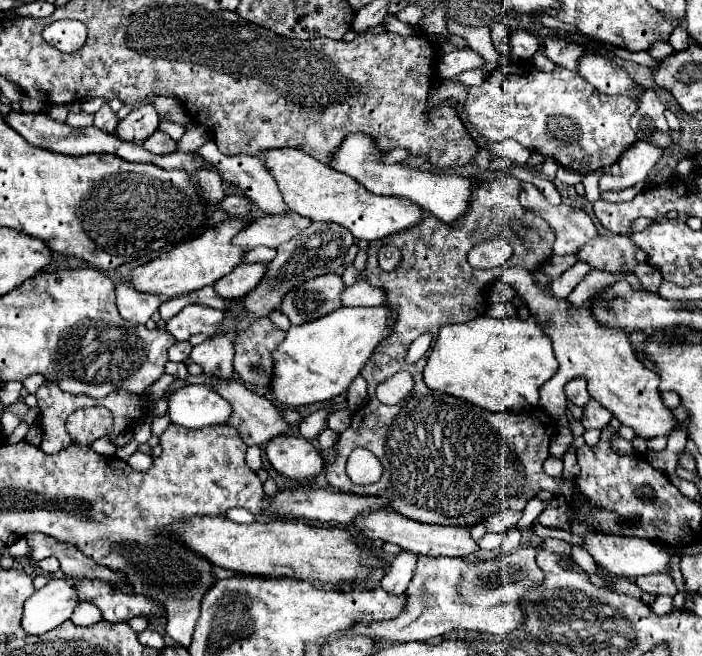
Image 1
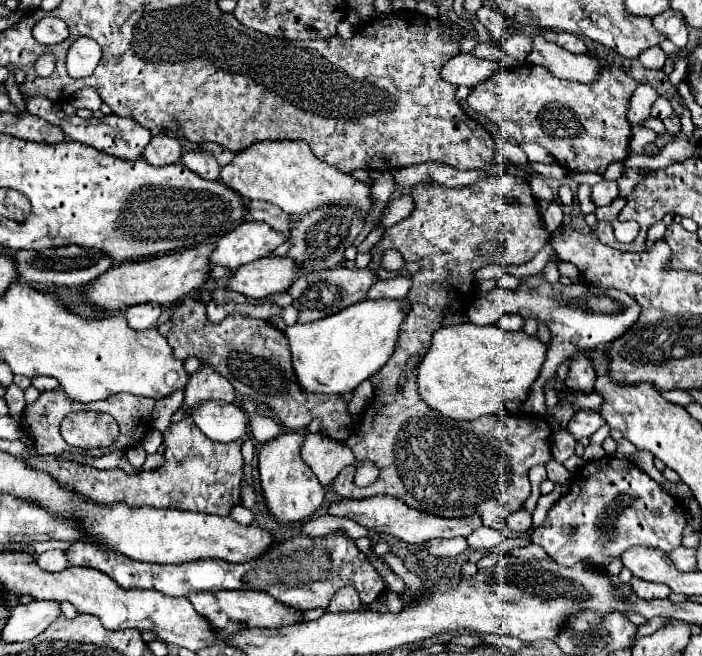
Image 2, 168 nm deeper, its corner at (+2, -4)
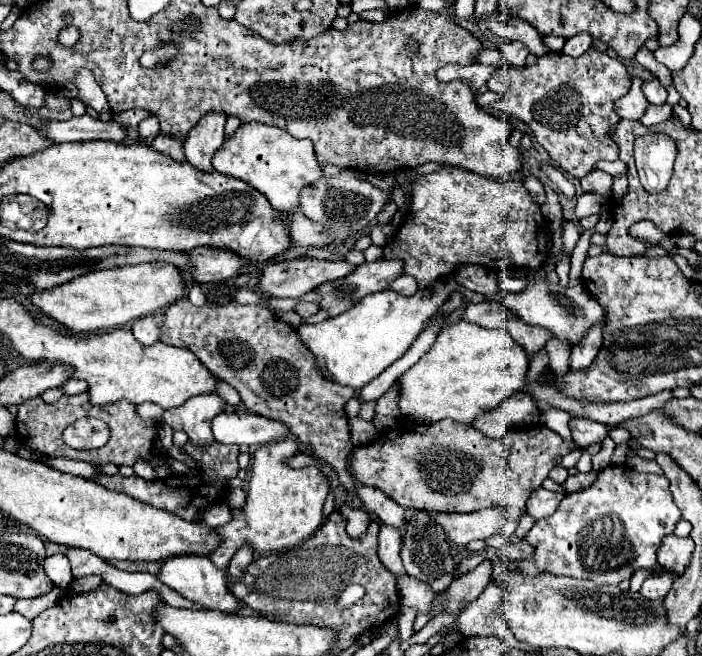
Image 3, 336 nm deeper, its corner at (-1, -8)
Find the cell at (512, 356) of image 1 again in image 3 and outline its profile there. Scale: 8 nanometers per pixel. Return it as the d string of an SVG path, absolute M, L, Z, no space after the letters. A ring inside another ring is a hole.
M458 320L442 328L432 348L410 370L398 376L398 408L402 416L410 416L422 424L444 418L470 424L478 414L492 410L504 398L520 392L526 384L526 370L528 356L508 332Z

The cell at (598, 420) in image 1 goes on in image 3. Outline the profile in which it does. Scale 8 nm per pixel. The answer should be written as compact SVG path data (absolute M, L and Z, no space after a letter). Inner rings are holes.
M572 418L570 430L572 430L572 440L582 448L594 442L602 442L608 436L608 426L594 422L590 418Z

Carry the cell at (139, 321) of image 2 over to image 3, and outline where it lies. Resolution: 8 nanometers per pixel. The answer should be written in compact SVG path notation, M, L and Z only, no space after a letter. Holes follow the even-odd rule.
M144 316L144 318L138 318L134 324L132 324L132 334L134 338L144 344L144 346L150 346L154 342L160 340L160 328L158 328L158 320L154 316Z

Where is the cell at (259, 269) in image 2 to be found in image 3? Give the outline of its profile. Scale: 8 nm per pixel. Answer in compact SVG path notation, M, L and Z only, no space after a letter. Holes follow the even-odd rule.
M286 260L264 268L260 290L276 298L300 298L302 294L338 278L348 276L356 266L346 260Z

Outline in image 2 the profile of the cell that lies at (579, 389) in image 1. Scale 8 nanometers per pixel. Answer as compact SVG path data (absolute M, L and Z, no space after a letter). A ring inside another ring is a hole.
M577 352L569 366L569 378L565 380L565 386L575 394L591 394L593 382L595 382L595 372L591 362L585 358L583 352Z

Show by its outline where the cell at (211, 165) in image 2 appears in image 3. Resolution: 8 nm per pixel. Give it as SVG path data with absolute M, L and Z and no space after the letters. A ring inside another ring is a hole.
M208 112L200 122L184 136L186 160L198 170L212 172L212 156L224 142L226 116L220 112Z

